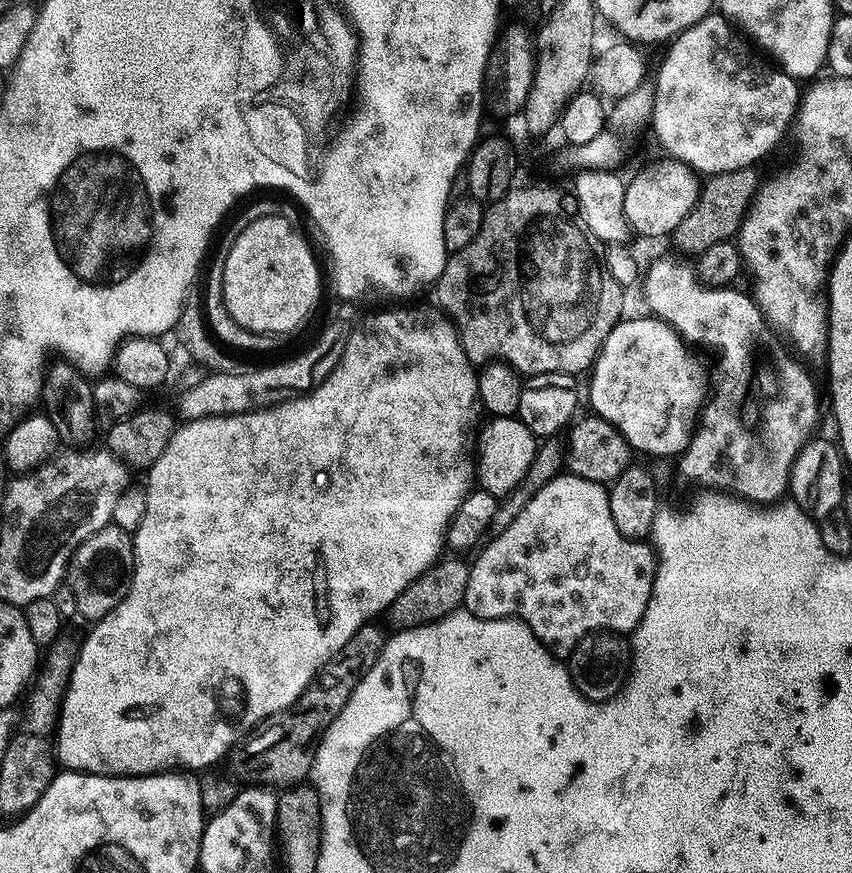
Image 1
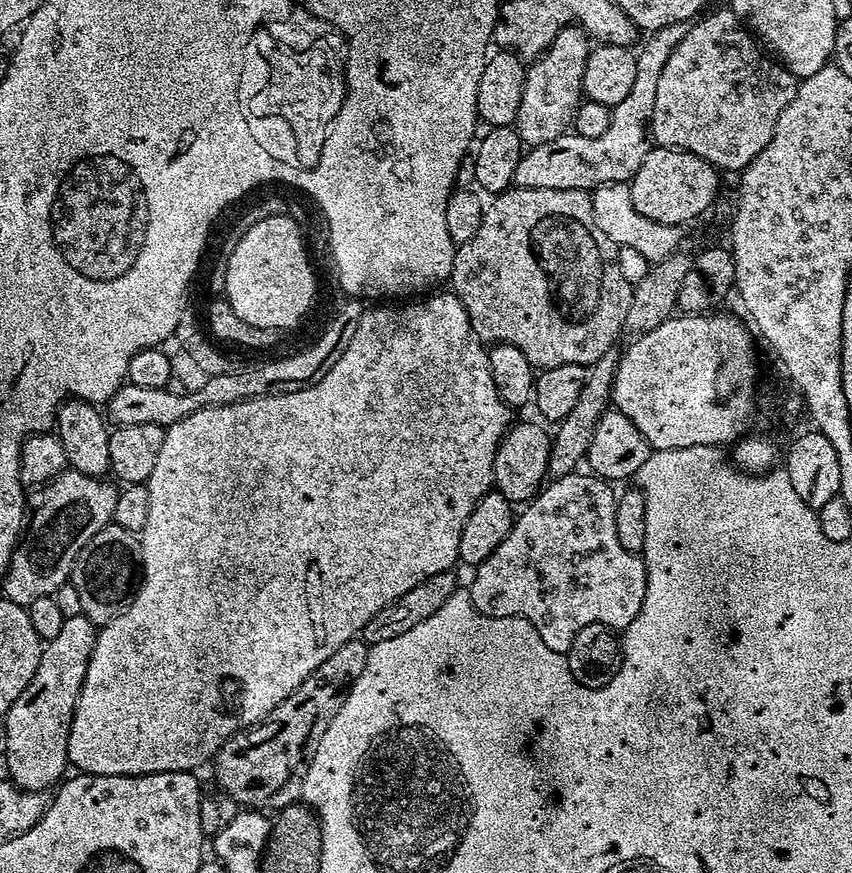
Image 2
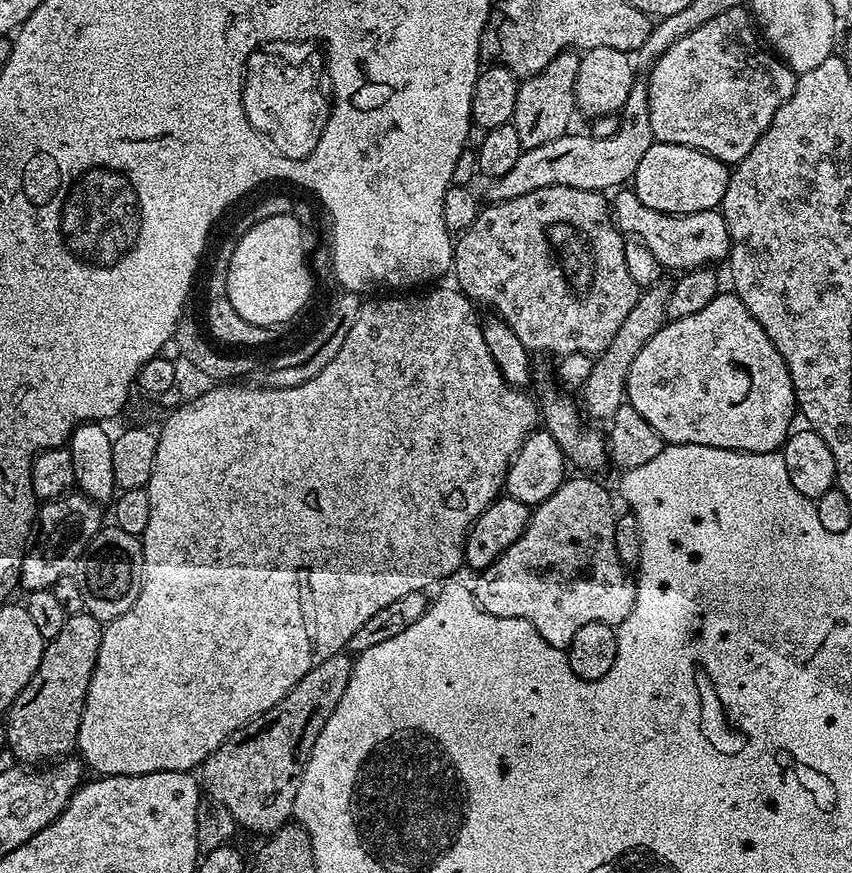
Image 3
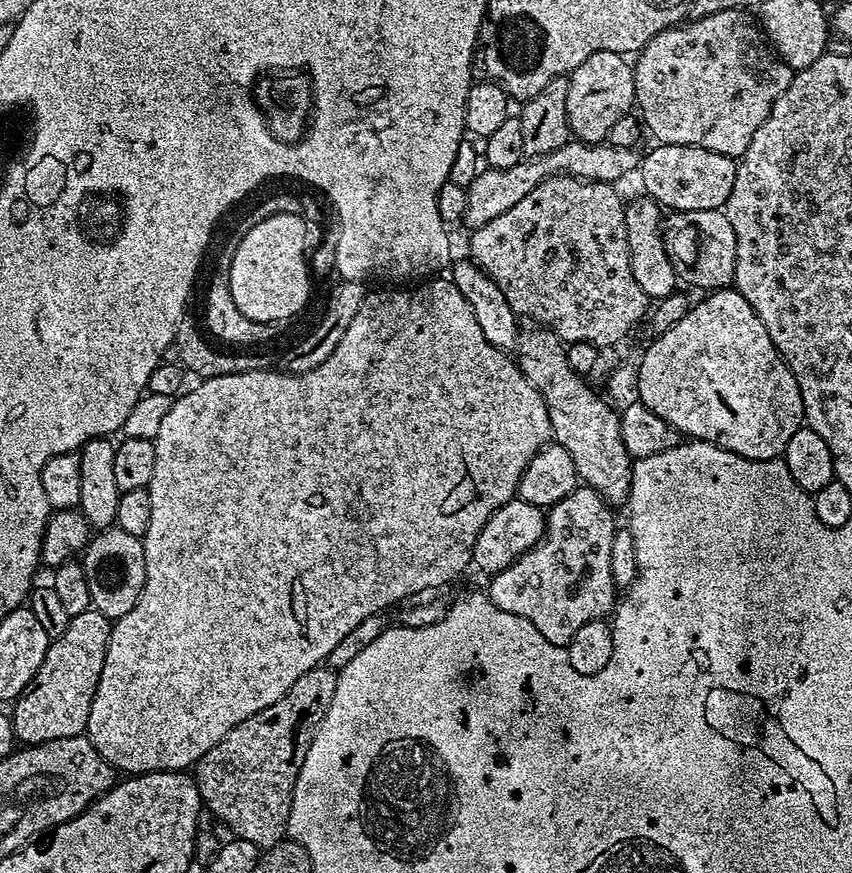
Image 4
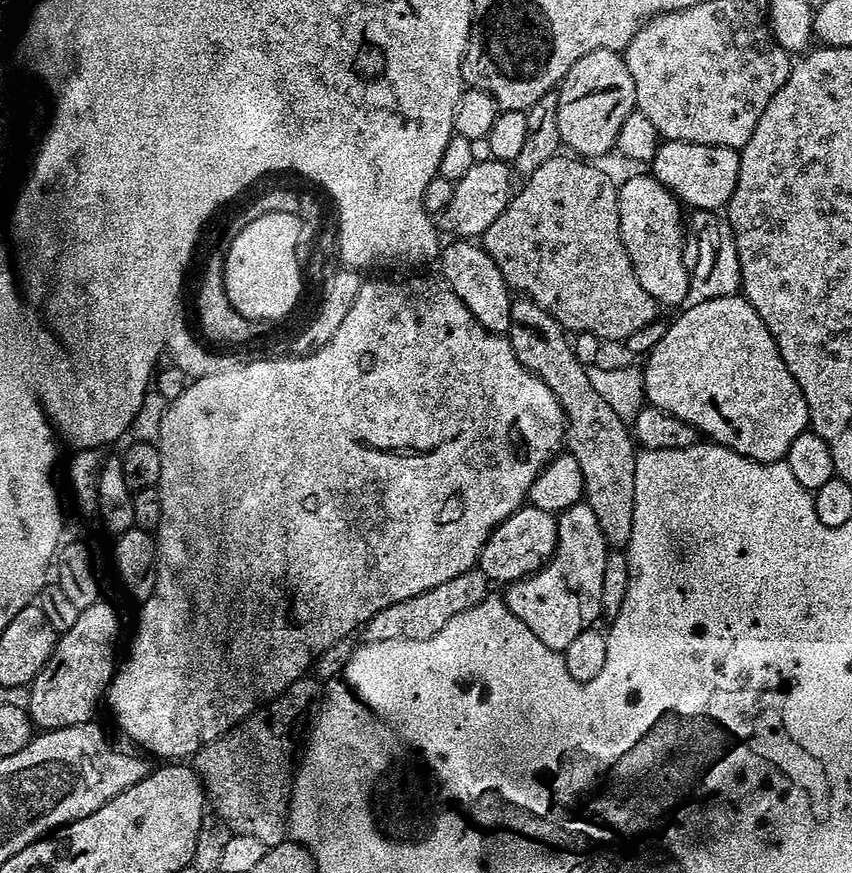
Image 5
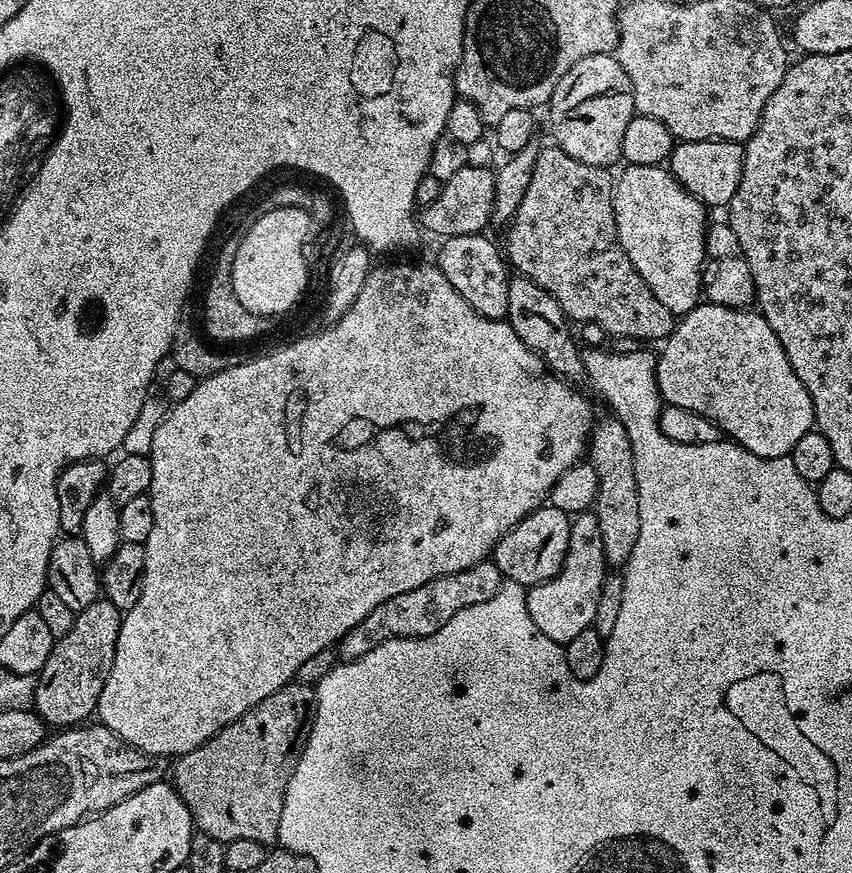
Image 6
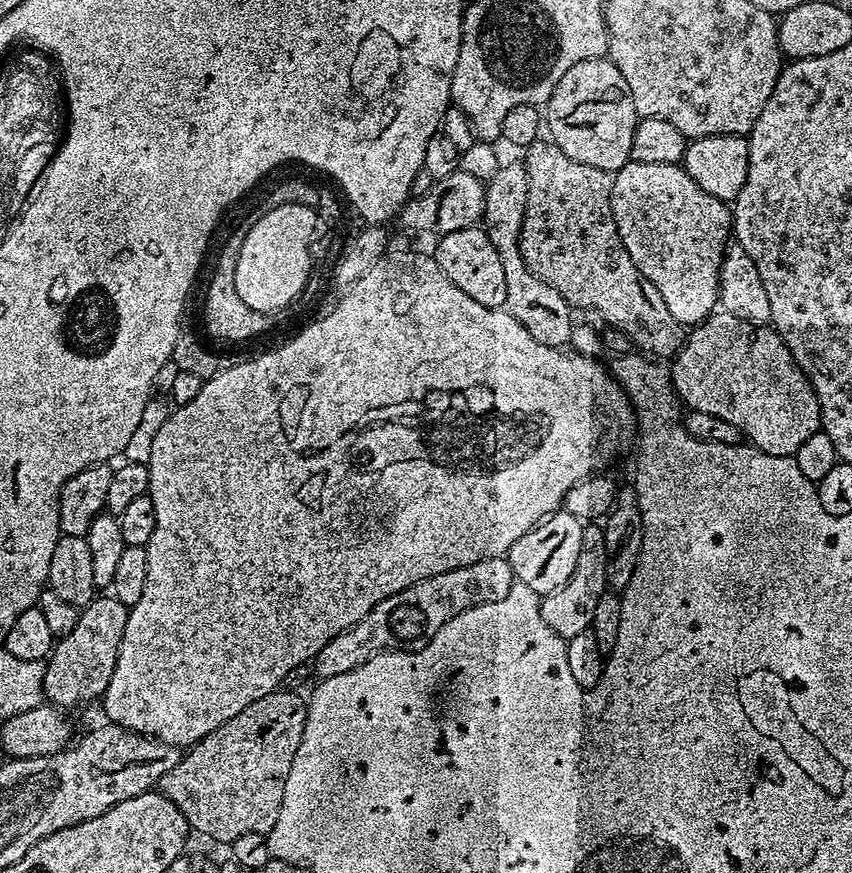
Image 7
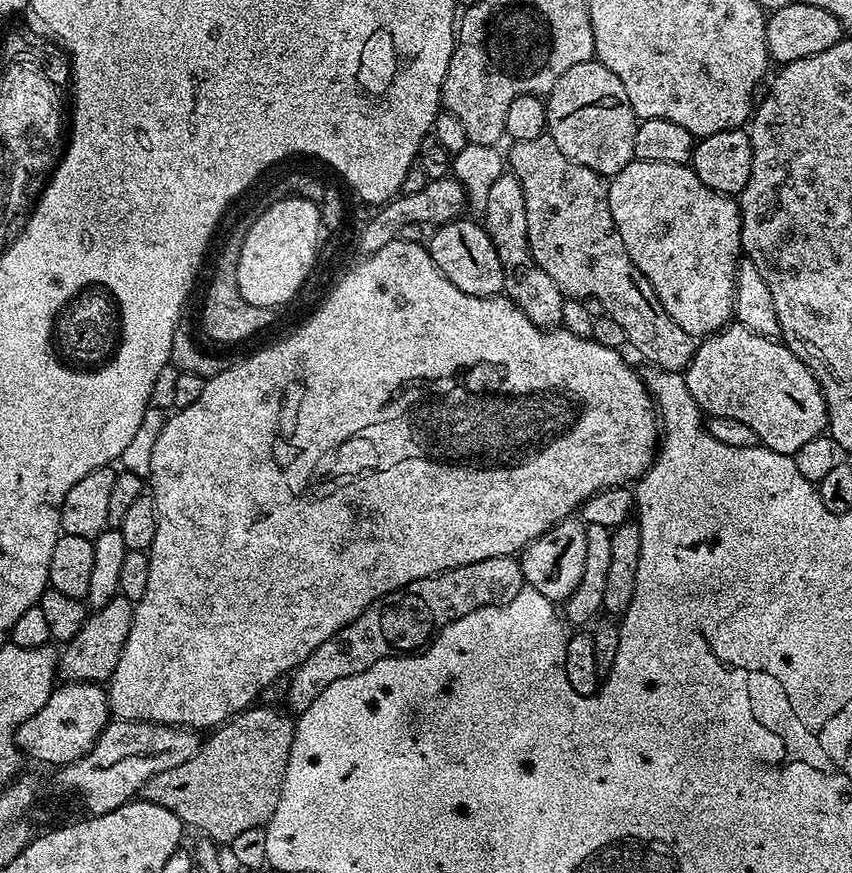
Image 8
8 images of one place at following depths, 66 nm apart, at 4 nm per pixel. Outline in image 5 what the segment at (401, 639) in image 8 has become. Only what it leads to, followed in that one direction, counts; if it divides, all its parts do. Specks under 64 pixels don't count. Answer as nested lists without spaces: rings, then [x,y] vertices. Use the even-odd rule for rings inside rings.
[[[479,567],[471,568],[458,574],[457,577],[450,578],[449,581],[442,582],[433,588],[420,594],[414,594],[410,597],[404,597],[378,610],[378,614],[371,616],[363,629],[365,641],[385,640],[386,638],[426,638],[438,634],[442,626],[451,616],[457,616],[459,612],[466,611],[467,608],[473,608],[489,599],[490,581],[488,575]]]

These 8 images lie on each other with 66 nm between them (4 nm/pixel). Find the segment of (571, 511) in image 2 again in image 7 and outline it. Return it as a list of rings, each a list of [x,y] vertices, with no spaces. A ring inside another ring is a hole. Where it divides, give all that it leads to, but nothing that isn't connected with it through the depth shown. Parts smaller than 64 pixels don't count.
[[[588,522],[584,524],[582,550],[578,554],[578,566],[574,566],[574,574],[570,574],[570,582],[566,582],[566,586],[554,590],[540,601],[540,613],[544,619],[545,629],[549,633],[561,636],[565,641],[574,638],[574,634],[589,631],[592,627],[598,598],[602,598],[607,588],[604,530],[599,523]]]

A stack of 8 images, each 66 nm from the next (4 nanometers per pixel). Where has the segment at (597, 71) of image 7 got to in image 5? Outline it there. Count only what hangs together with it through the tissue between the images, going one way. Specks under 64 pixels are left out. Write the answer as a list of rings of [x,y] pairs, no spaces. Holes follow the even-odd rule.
[[[594,50],[586,54],[586,58],[578,58],[578,62],[570,66],[570,70],[558,85],[556,121],[561,145],[569,153],[580,158],[596,158],[592,156],[604,156],[608,151],[611,153],[616,147],[618,130],[622,130],[622,122],[626,122],[626,118],[635,108],[634,78],[630,78],[630,70],[626,66],[623,55],[610,50]]]

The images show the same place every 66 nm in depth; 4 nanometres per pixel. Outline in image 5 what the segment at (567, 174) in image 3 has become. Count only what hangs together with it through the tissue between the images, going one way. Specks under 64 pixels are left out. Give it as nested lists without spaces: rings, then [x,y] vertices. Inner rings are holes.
[[[489,159],[472,163],[466,174],[453,183],[448,202],[438,216],[439,227],[443,231],[445,228],[452,238],[483,237],[484,231],[504,213],[514,195],[512,176],[513,169],[503,160]]]

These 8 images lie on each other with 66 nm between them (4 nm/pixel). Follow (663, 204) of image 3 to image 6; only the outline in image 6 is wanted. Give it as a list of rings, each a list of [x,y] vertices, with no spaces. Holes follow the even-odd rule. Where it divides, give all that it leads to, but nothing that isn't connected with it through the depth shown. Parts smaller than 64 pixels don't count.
[[[682,140],[673,147],[666,164],[676,181],[687,192],[694,194],[694,198],[698,198],[709,209],[723,209],[734,198],[734,190],[738,190],[738,182],[742,182],[744,144],[734,140]]]

